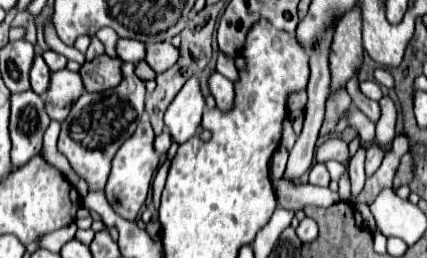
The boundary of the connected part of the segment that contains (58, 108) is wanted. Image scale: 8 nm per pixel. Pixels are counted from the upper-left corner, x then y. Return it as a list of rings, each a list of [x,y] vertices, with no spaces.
[[[68,68],[52,72],[50,88],[44,92],[46,112],[52,120],[64,122],[70,114],[70,106],[76,102],[78,96],[84,94],[82,76],[78,72],[70,72]]]

